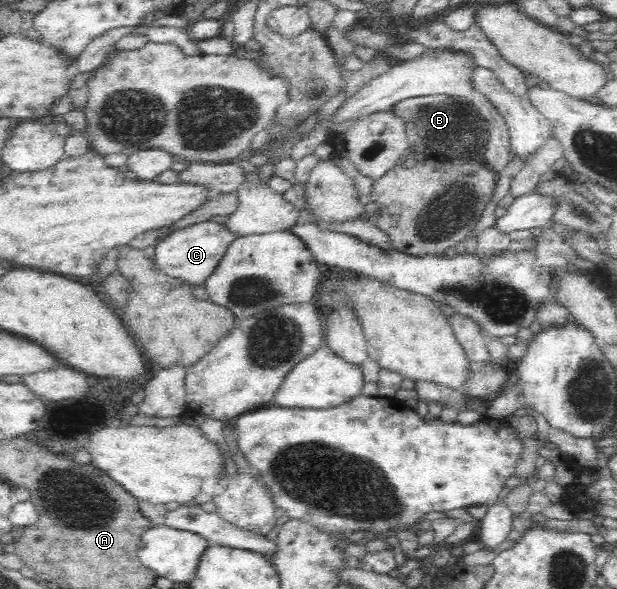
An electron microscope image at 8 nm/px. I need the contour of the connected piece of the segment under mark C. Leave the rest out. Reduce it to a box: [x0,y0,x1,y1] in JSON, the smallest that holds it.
[154,220,240,289]

